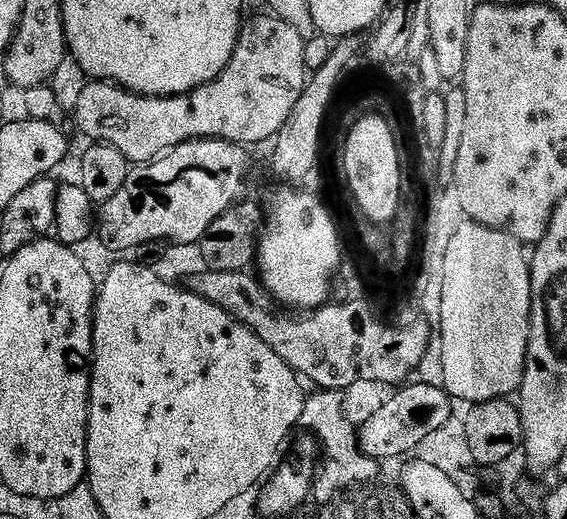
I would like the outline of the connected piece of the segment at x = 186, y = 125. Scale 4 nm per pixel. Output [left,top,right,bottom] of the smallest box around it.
[74,16,306,166]

